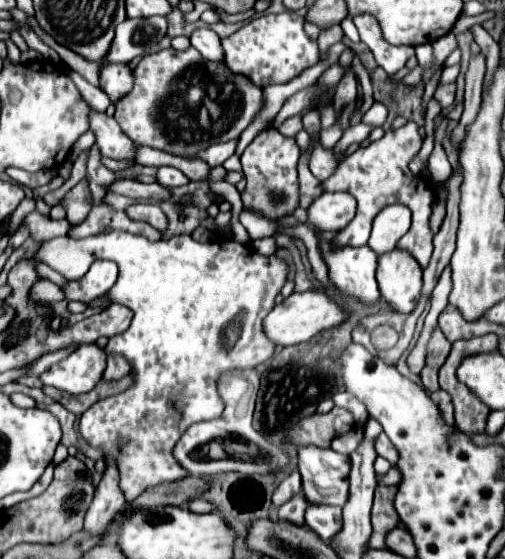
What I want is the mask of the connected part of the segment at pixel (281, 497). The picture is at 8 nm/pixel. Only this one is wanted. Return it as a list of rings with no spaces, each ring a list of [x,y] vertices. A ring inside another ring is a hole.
[[[294,469],[280,485],[278,485],[278,489],[274,491],[274,497],[272,497],[272,503],[276,505],[276,507],[280,507],[282,503],[286,503],[286,501],[290,501],[294,495],[298,495],[302,491],[302,485],[300,485],[300,473]]]

